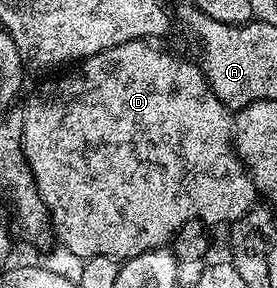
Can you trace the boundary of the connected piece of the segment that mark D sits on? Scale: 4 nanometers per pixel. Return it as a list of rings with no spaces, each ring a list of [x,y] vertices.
[[[133,40],[120,46],[112,46],[100,54],[92,54],[77,66],[61,74],[51,75],[54,76],[51,80],[44,81],[38,92],[27,98],[26,109],[21,109],[20,112],[22,149],[26,154],[30,173],[34,175],[40,198],[46,207],[53,235],[58,235],[57,243],[61,247],[72,250],[72,254],[76,254],[82,261],[97,256],[107,256],[119,262],[130,260],[133,256],[144,254],[146,251],[169,245],[174,233],[189,220],[200,220],[207,226],[229,225],[255,207],[257,200],[254,199],[259,199],[260,196],[249,172],[234,150],[231,113],[208,86],[201,67],[197,63],[189,64],[188,61],[181,60],[170,52],[161,52],[152,45],[153,43],[144,40]]]

